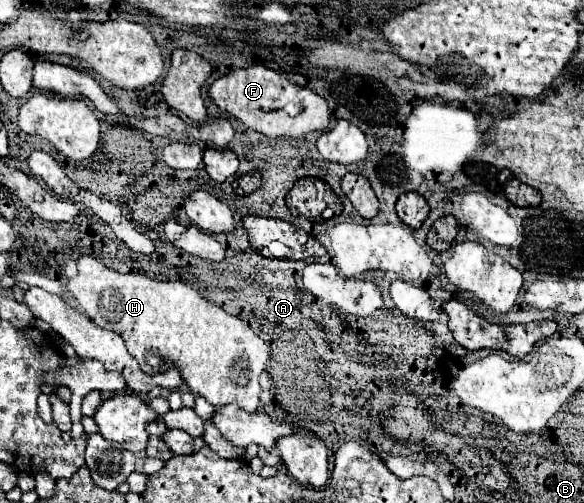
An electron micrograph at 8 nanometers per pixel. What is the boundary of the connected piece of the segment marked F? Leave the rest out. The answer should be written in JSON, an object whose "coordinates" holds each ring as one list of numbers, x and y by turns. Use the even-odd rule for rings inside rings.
{"coordinates":[[254,65,248,69,234,69,228,75,216,79,208,87,208,95,222,111,228,111,238,121,242,121,246,127,280,139,280,137,300,137,312,131,324,131,330,125,330,113,326,101,316,95,308,87,300,87,294,81,274,73,272,69,266,69,262,65],[288,101,296,101,298,109,296,115,290,115,284,107]]}

